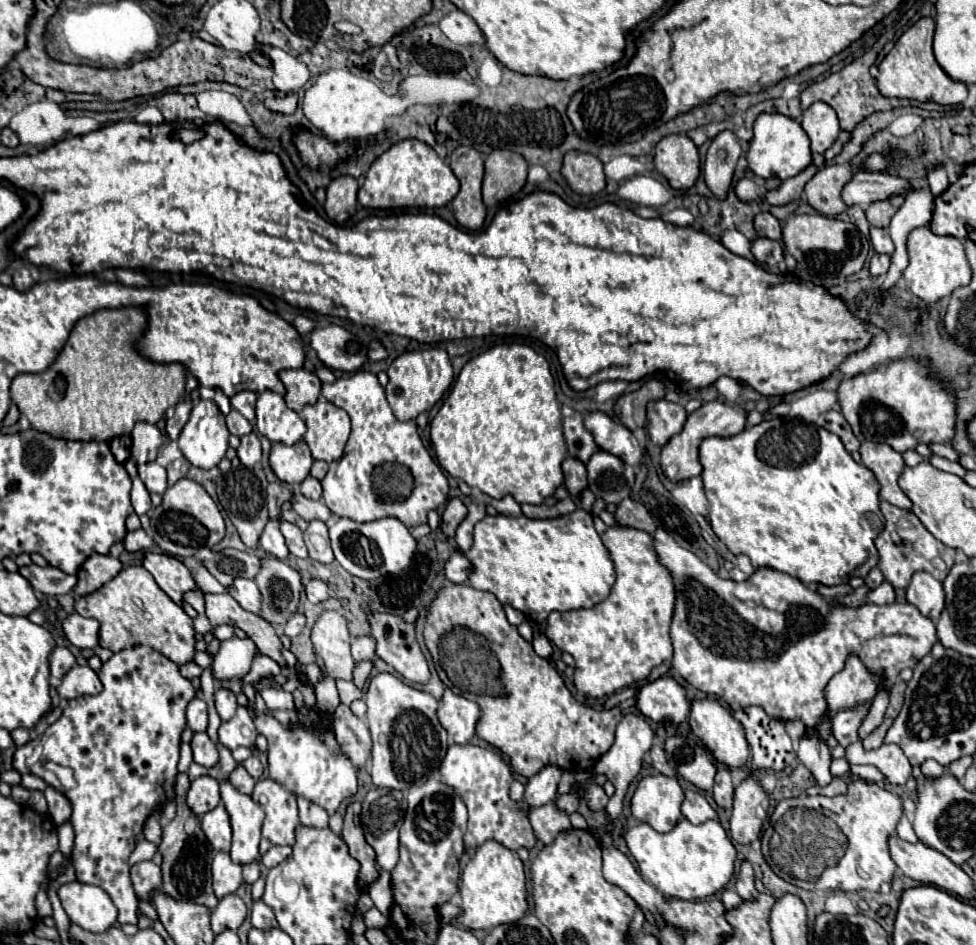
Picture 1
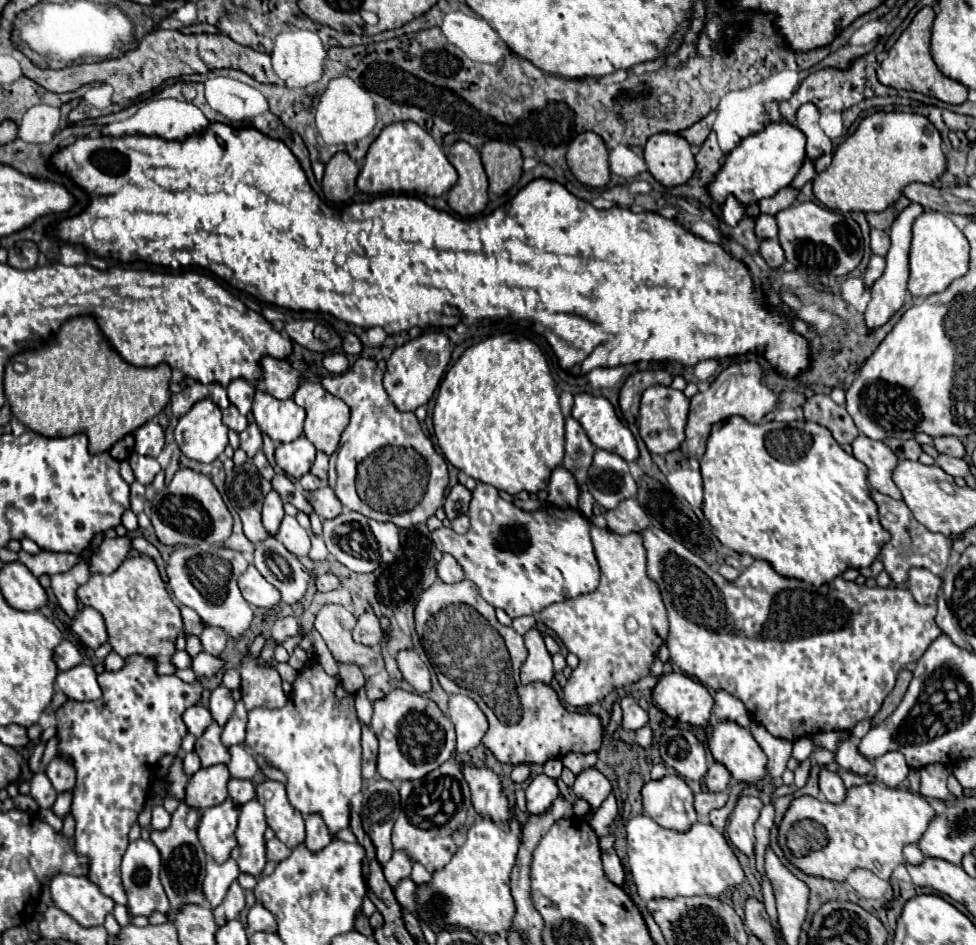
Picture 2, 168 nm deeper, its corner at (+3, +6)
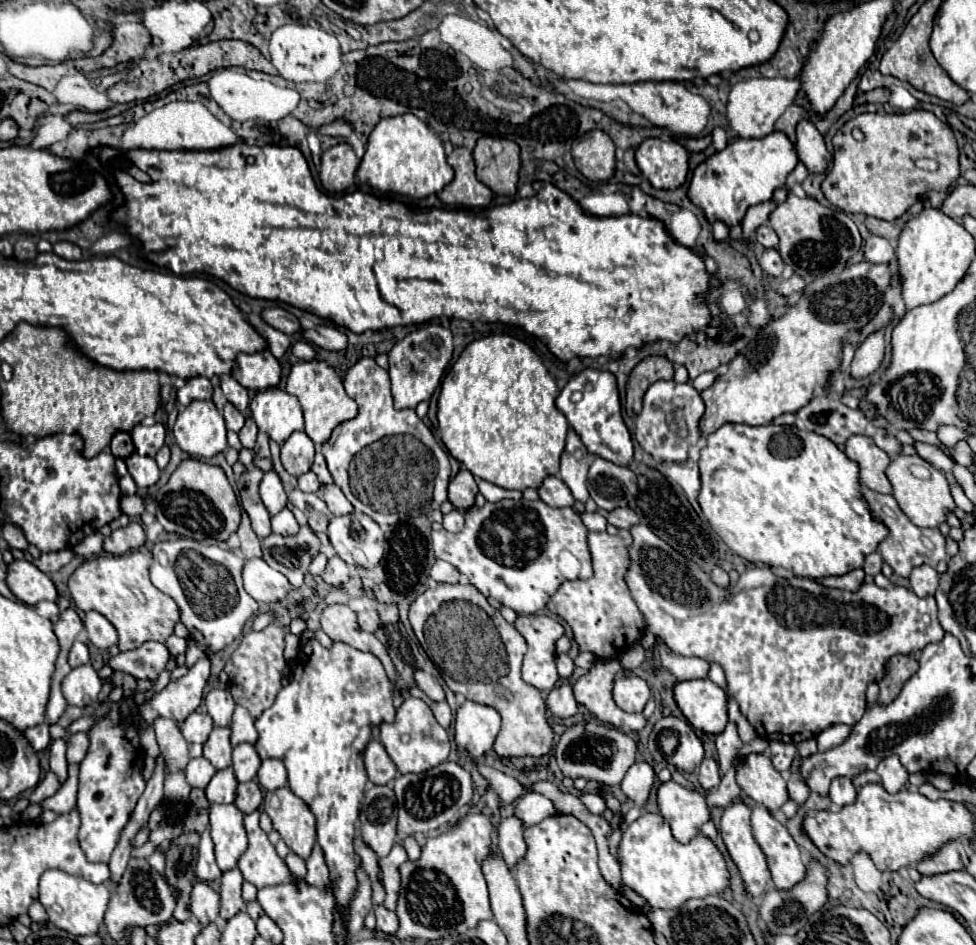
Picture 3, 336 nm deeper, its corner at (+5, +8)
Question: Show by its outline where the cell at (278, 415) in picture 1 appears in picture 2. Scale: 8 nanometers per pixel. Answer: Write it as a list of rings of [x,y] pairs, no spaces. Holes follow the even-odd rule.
[[[256,390],[252,414],[256,424],[274,442],[292,442],[304,430],[304,410],[292,398],[278,400],[268,392]]]

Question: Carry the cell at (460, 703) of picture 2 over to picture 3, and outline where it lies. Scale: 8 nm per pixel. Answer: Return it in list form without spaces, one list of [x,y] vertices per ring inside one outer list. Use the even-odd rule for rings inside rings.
[[[466,700],[456,714],[456,744],[470,756],[480,758],[492,746],[500,732],[500,714],[490,706]]]

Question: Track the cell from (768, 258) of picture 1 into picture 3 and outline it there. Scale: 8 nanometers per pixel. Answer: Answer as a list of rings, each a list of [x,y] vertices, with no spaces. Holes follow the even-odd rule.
[[[762,250],[760,258],[760,268],[766,276],[772,276],[772,278],[780,278],[782,276],[782,268],[784,268],[784,262],[780,258],[780,254],[776,250]]]

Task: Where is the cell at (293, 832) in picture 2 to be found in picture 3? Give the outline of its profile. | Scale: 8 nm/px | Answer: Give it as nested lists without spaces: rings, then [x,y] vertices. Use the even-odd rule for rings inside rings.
[[[278,788],[266,792],[264,812],[272,818],[274,828],[280,832],[288,848],[306,860],[316,844],[316,818],[310,808],[292,794],[290,788]]]

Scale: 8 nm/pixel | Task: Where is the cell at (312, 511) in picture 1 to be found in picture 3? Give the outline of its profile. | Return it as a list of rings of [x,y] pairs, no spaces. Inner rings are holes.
[[[328,484],[328,486],[322,486],[318,490],[318,496],[328,504],[330,512],[334,516],[344,516],[344,514],[350,514],[354,510],[354,506],[346,500],[346,496],[342,494],[342,490],[336,486],[336,484]]]

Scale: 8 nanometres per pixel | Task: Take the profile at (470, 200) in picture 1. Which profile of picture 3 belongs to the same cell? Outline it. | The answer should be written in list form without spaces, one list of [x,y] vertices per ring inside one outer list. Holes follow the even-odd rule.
[[[462,146],[454,148],[454,152],[448,156],[448,164],[454,168],[456,176],[448,186],[444,186],[438,198],[444,204],[480,206],[480,208],[488,206],[492,200],[492,190],[476,178],[476,166],[474,166],[472,152]]]

